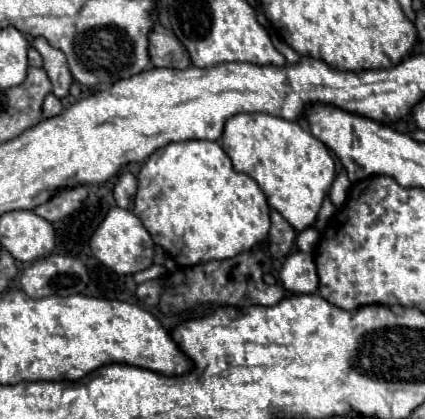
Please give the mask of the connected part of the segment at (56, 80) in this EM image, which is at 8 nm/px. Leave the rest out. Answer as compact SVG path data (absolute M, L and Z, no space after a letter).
M35 37L33 39L33 47L43 57L43 69L47 71L47 75L49 75L49 79L53 83L53 93L57 97L69 95L69 85L71 85L73 77L71 77L71 71L69 71L65 55L59 49L51 47L47 43L47 39L43 39L43 37Z

